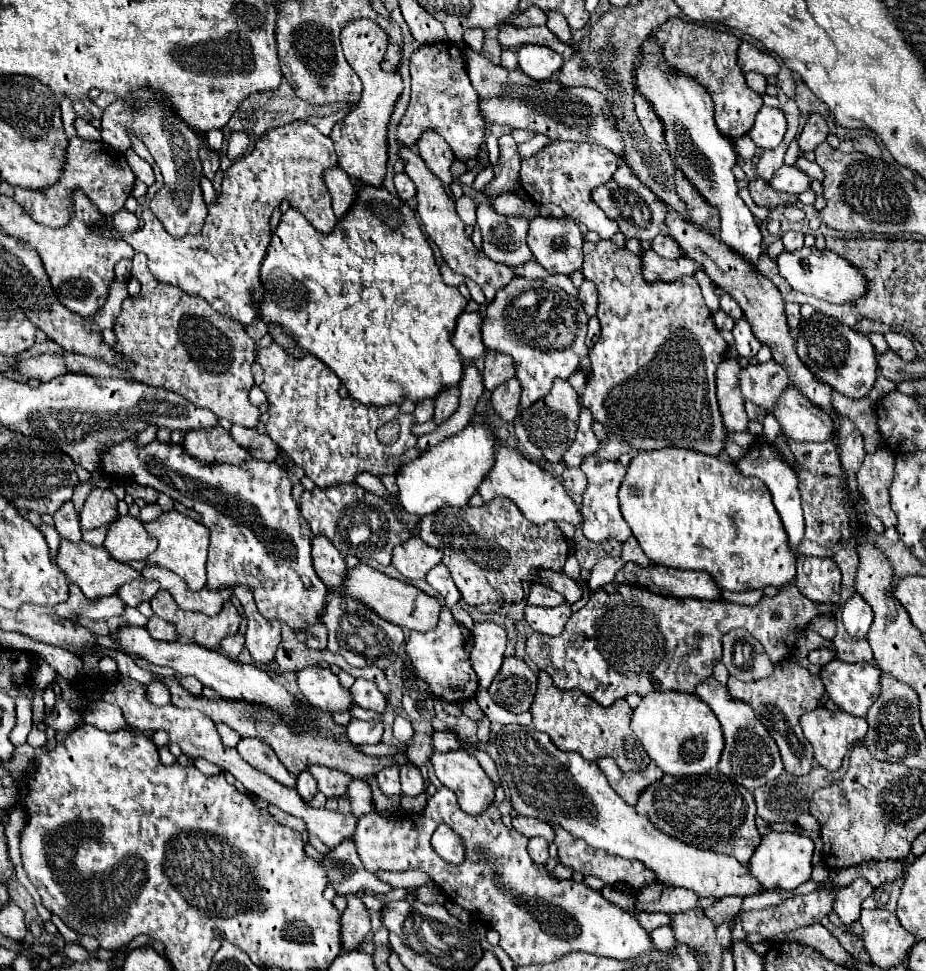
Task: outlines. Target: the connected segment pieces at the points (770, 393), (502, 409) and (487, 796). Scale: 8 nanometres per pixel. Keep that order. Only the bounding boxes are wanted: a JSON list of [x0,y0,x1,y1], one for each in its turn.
[[739,361,789,409],[491,379,521,423],[431,751,495,815]]

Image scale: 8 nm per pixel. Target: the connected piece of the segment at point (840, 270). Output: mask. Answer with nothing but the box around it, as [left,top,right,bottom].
[777,247,865,303]

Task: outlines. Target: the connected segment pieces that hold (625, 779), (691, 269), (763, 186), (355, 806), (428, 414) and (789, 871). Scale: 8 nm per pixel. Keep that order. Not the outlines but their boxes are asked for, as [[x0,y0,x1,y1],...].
[[597,757,663,805],[641,251,699,283],[749,179,797,211],[347,779,375,817],[415,399,433,423],[749,831,813,891]]

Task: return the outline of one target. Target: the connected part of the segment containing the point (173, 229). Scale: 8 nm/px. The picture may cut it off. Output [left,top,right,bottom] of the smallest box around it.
[101,91,207,237]

